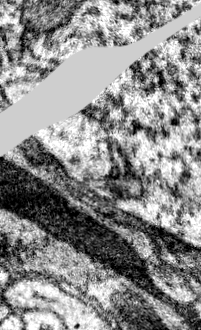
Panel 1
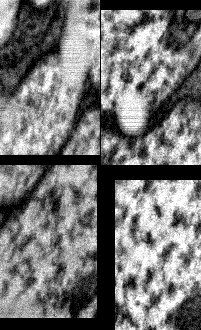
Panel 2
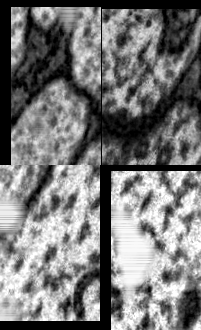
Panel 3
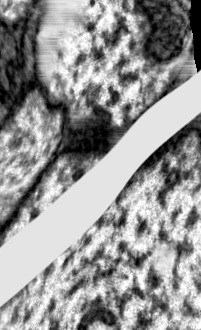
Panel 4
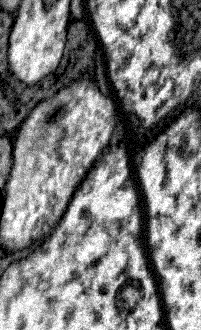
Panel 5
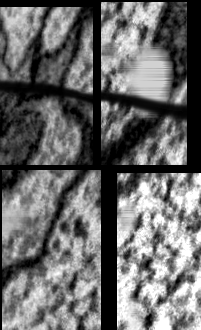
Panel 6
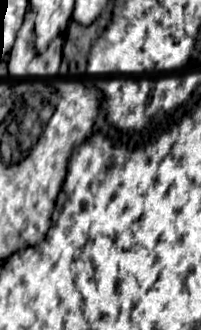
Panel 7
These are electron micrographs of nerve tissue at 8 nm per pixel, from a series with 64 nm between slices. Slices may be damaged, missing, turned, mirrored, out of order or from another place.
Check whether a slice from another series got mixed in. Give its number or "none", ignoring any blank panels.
1

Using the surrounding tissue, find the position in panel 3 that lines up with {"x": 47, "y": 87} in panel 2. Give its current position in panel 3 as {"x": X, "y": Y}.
{"x": 51, "y": 104}

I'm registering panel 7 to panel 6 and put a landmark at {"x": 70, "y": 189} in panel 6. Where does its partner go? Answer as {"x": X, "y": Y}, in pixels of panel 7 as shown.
{"x": 72, "y": 150}

